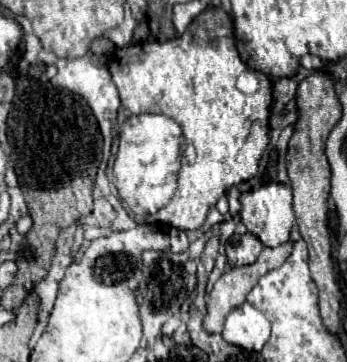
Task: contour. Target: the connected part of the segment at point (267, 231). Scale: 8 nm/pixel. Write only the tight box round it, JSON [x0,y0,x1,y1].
[240,182,294,246]

